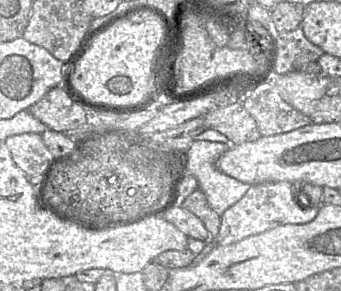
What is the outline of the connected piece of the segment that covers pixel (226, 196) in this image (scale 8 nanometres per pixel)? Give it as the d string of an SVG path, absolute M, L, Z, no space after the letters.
M206 129L195 137L187 154L183 158L187 174L193 175L198 181L198 188L205 194L210 207L222 215L226 209L238 202L251 187L231 176L221 172L216 167L216 161L233 146L228 138L214 129Z

